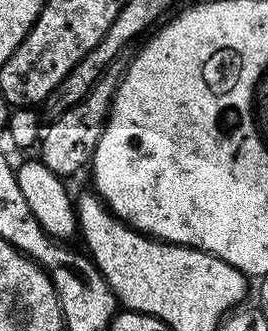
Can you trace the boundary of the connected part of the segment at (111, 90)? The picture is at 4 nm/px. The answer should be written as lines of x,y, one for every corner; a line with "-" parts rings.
108,69
97,81
97,85
89,89
89,93
80,103
73,105
73,109
65,109
65,113
61,113
59,118
50,120
46,124
37,144
37,151
40,151
38,154
43,164
54,175
60,177
75,175
82,167
84,170
90,164
93,153
97,149
97,141
101,141
101,133
111,115
111,103
115,99
115,90
119,88
120,78
118,70

